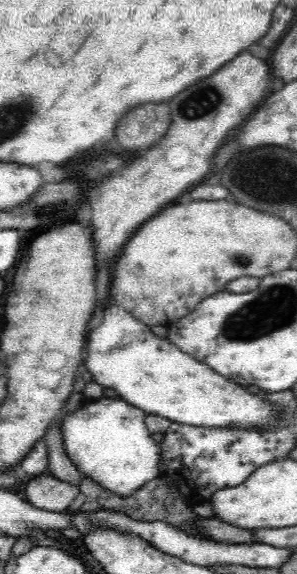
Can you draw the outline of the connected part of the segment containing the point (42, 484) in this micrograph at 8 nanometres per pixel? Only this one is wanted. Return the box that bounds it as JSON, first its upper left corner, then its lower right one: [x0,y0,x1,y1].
[25,473,81,513]

